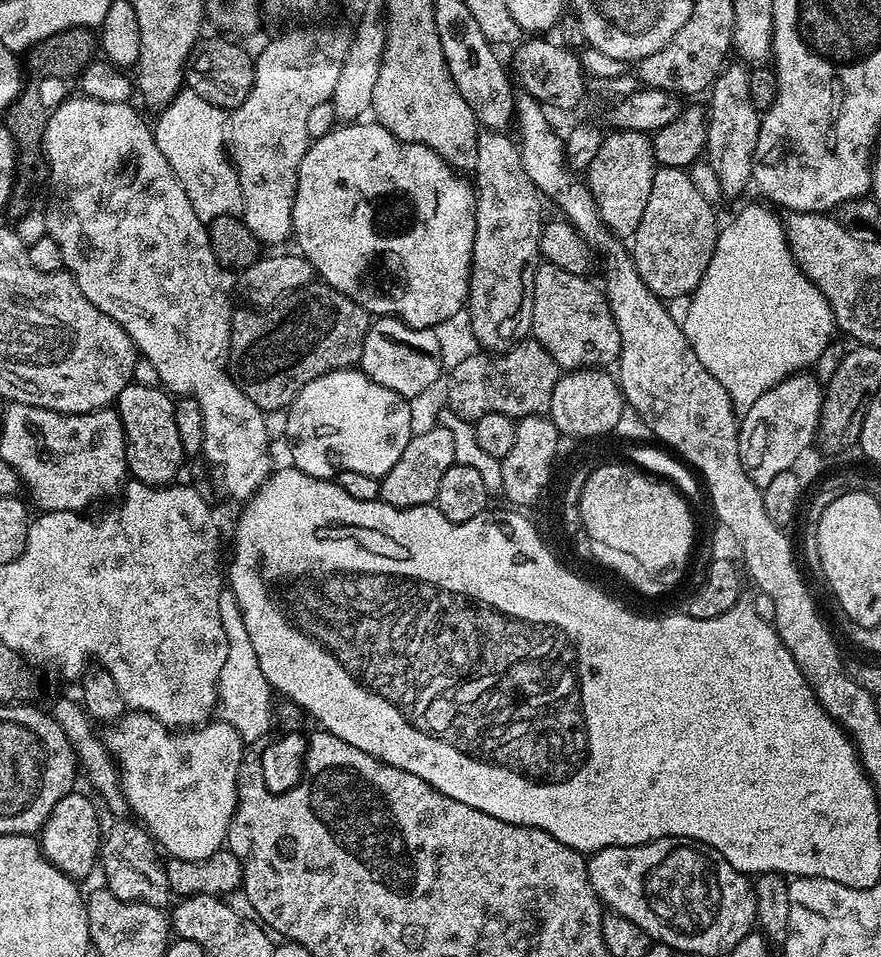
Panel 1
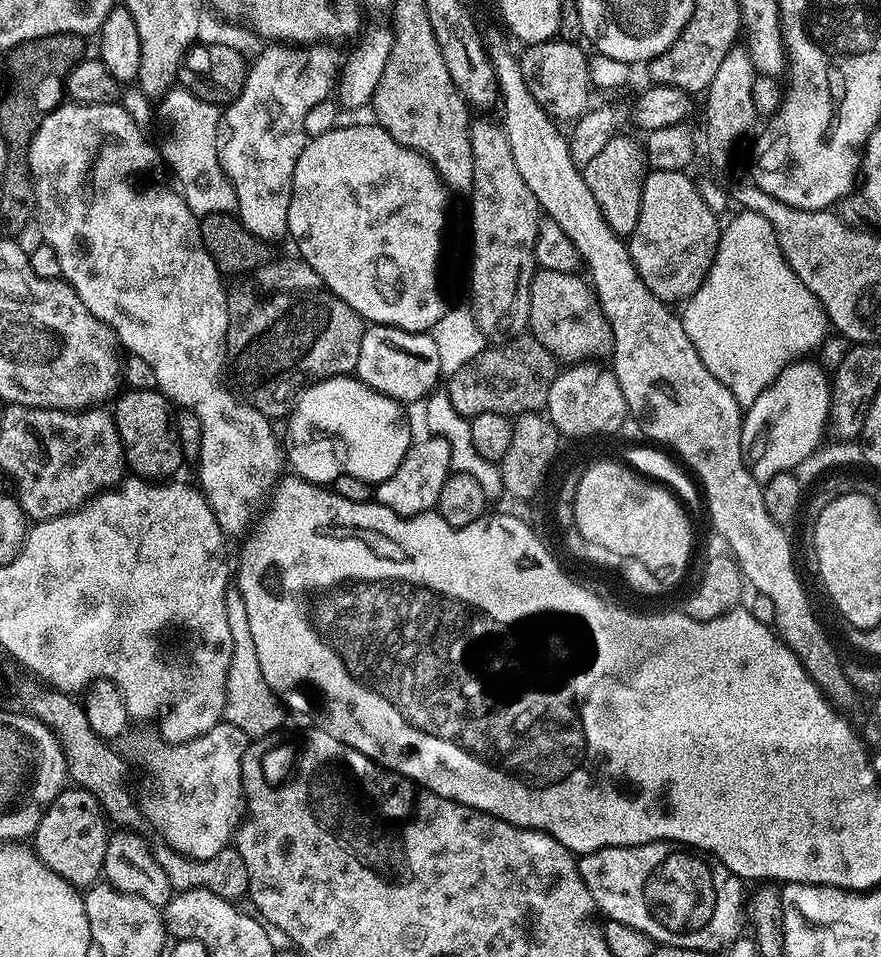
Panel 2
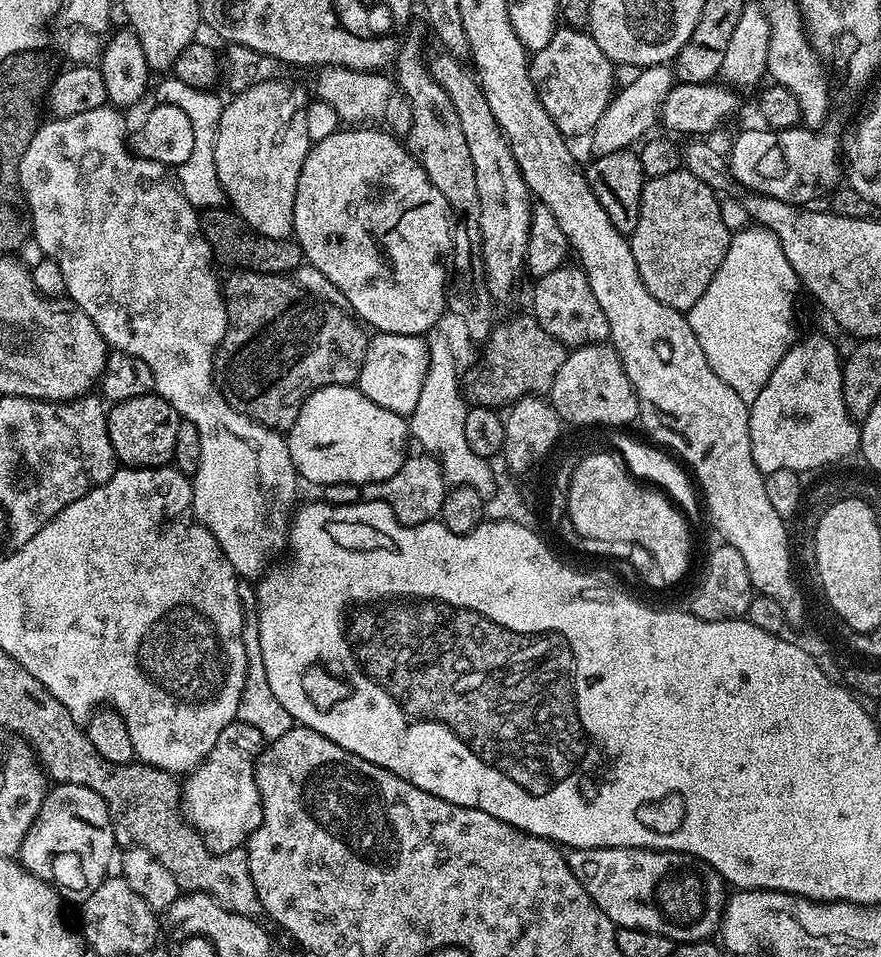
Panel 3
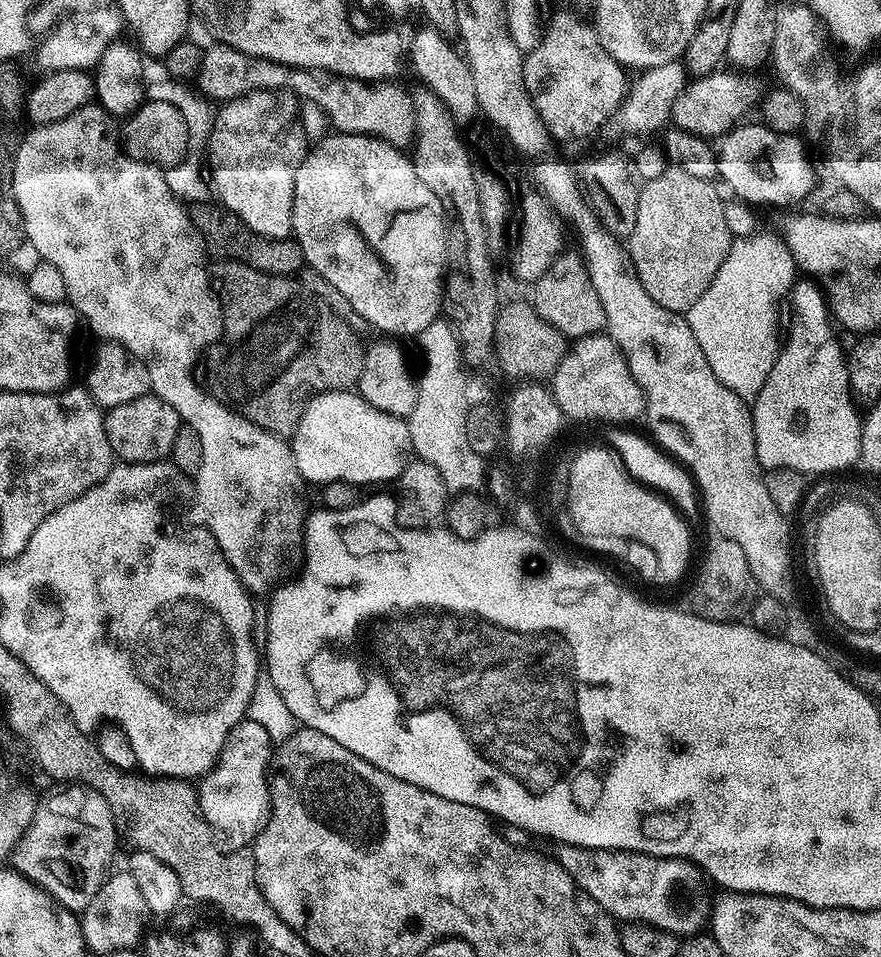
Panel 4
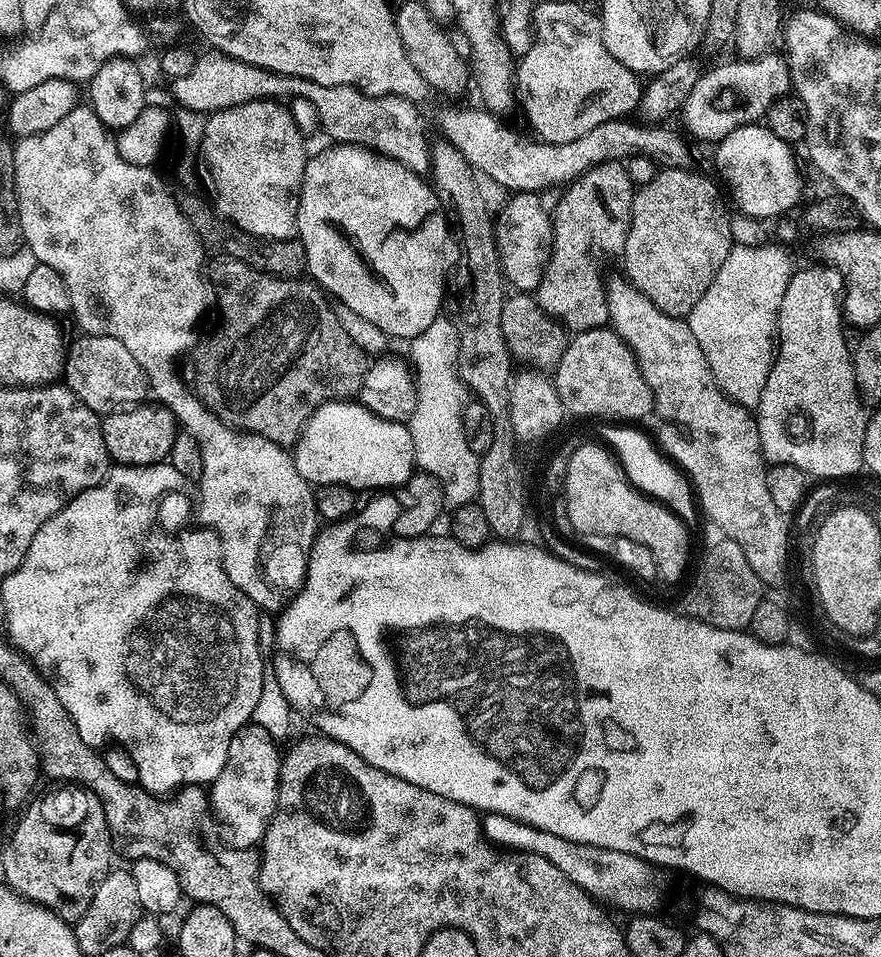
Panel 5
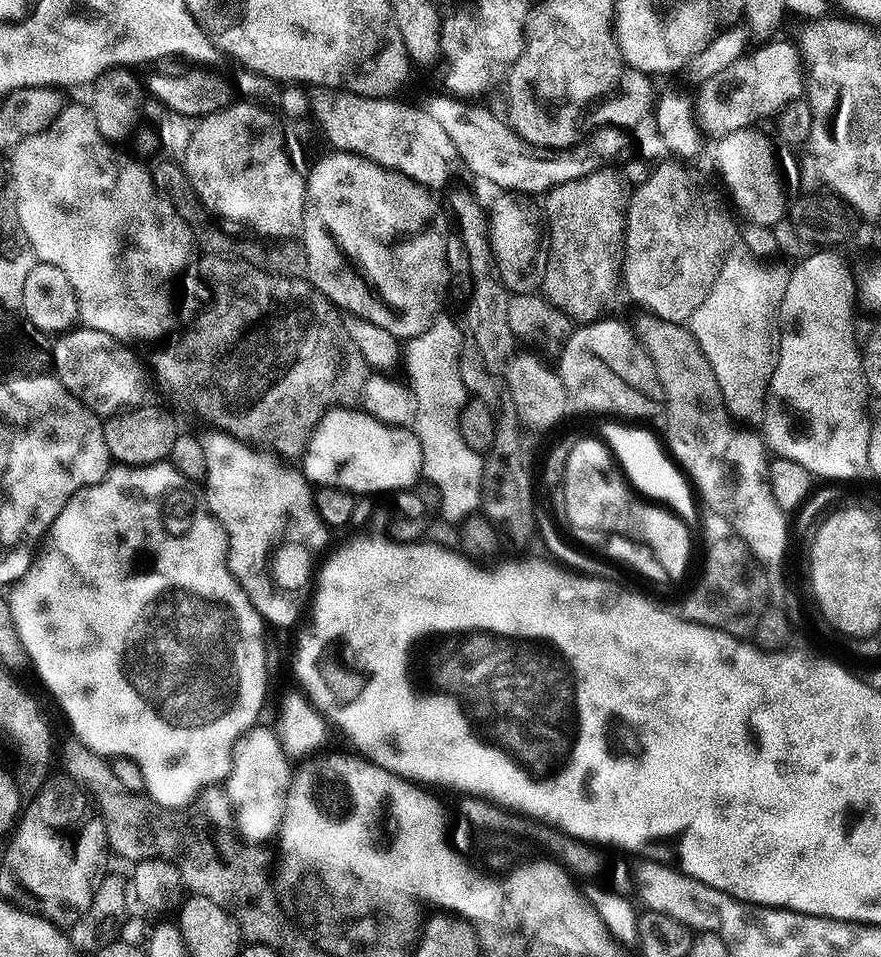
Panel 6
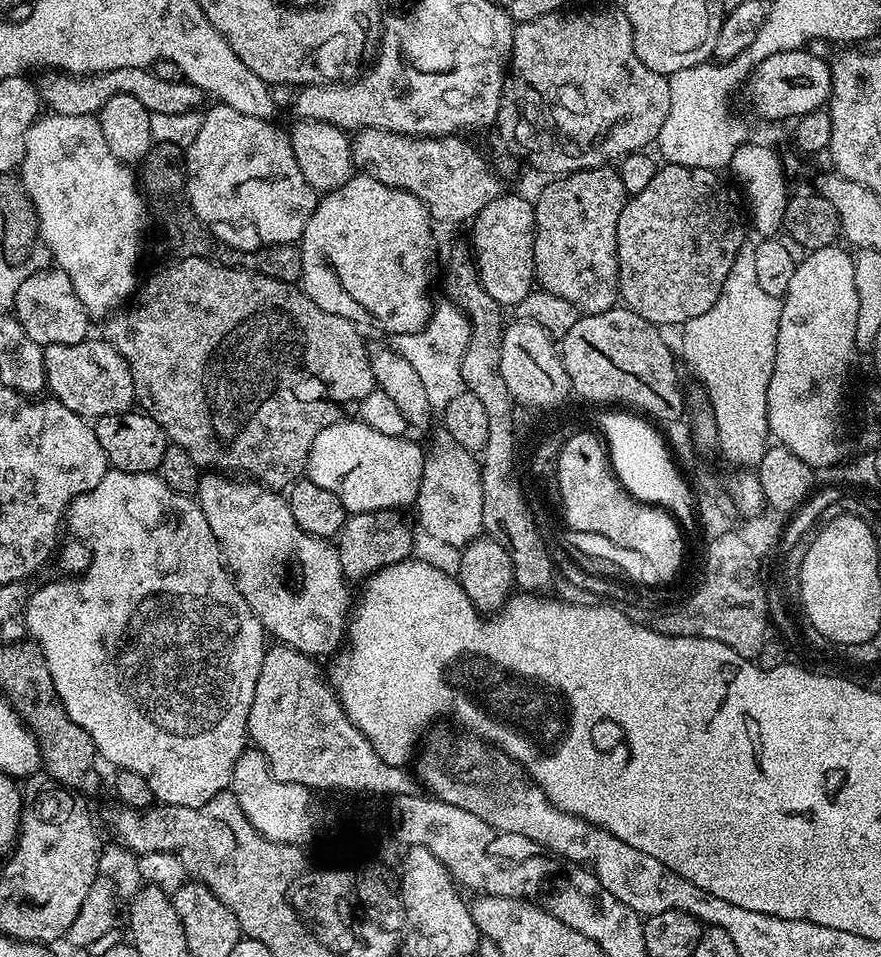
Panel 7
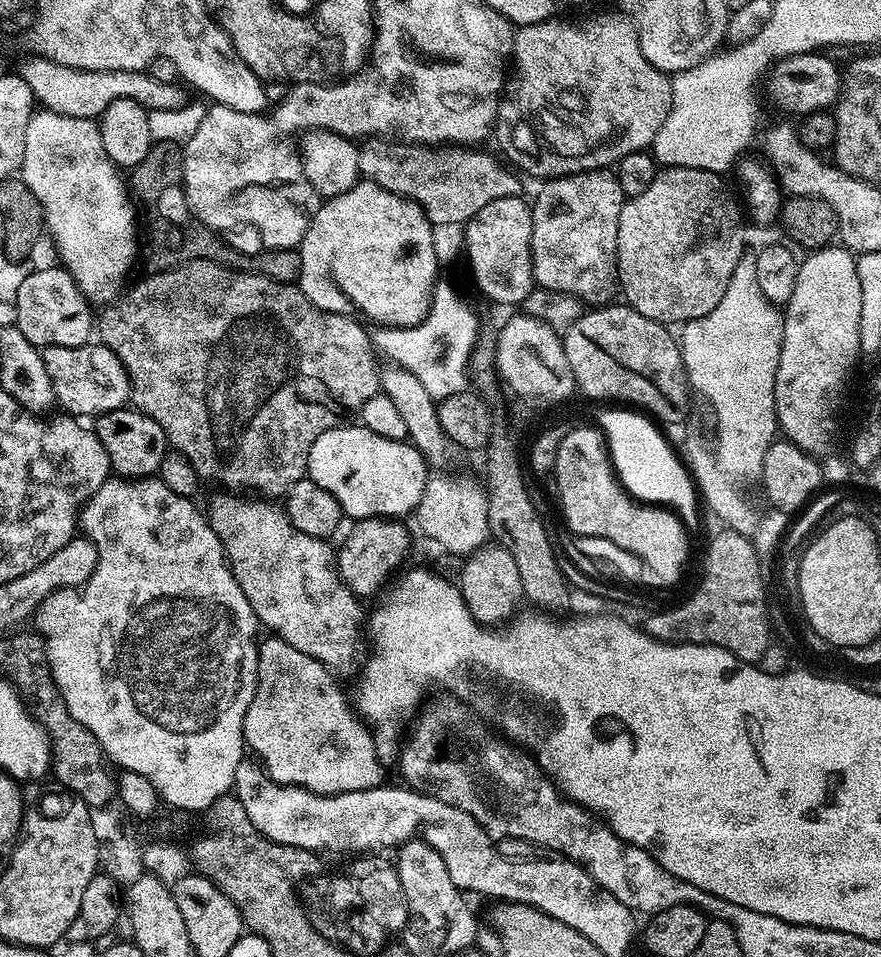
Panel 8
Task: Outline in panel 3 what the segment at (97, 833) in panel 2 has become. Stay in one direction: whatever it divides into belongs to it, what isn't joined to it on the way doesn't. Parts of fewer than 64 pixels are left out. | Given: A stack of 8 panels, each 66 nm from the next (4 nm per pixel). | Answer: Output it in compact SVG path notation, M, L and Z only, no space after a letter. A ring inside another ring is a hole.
M56 784L47 789L38 818L22 838L18 862L30 874L52 885L65 901L83 902L109 875L108 863L117 848L106 801L92 788Z

